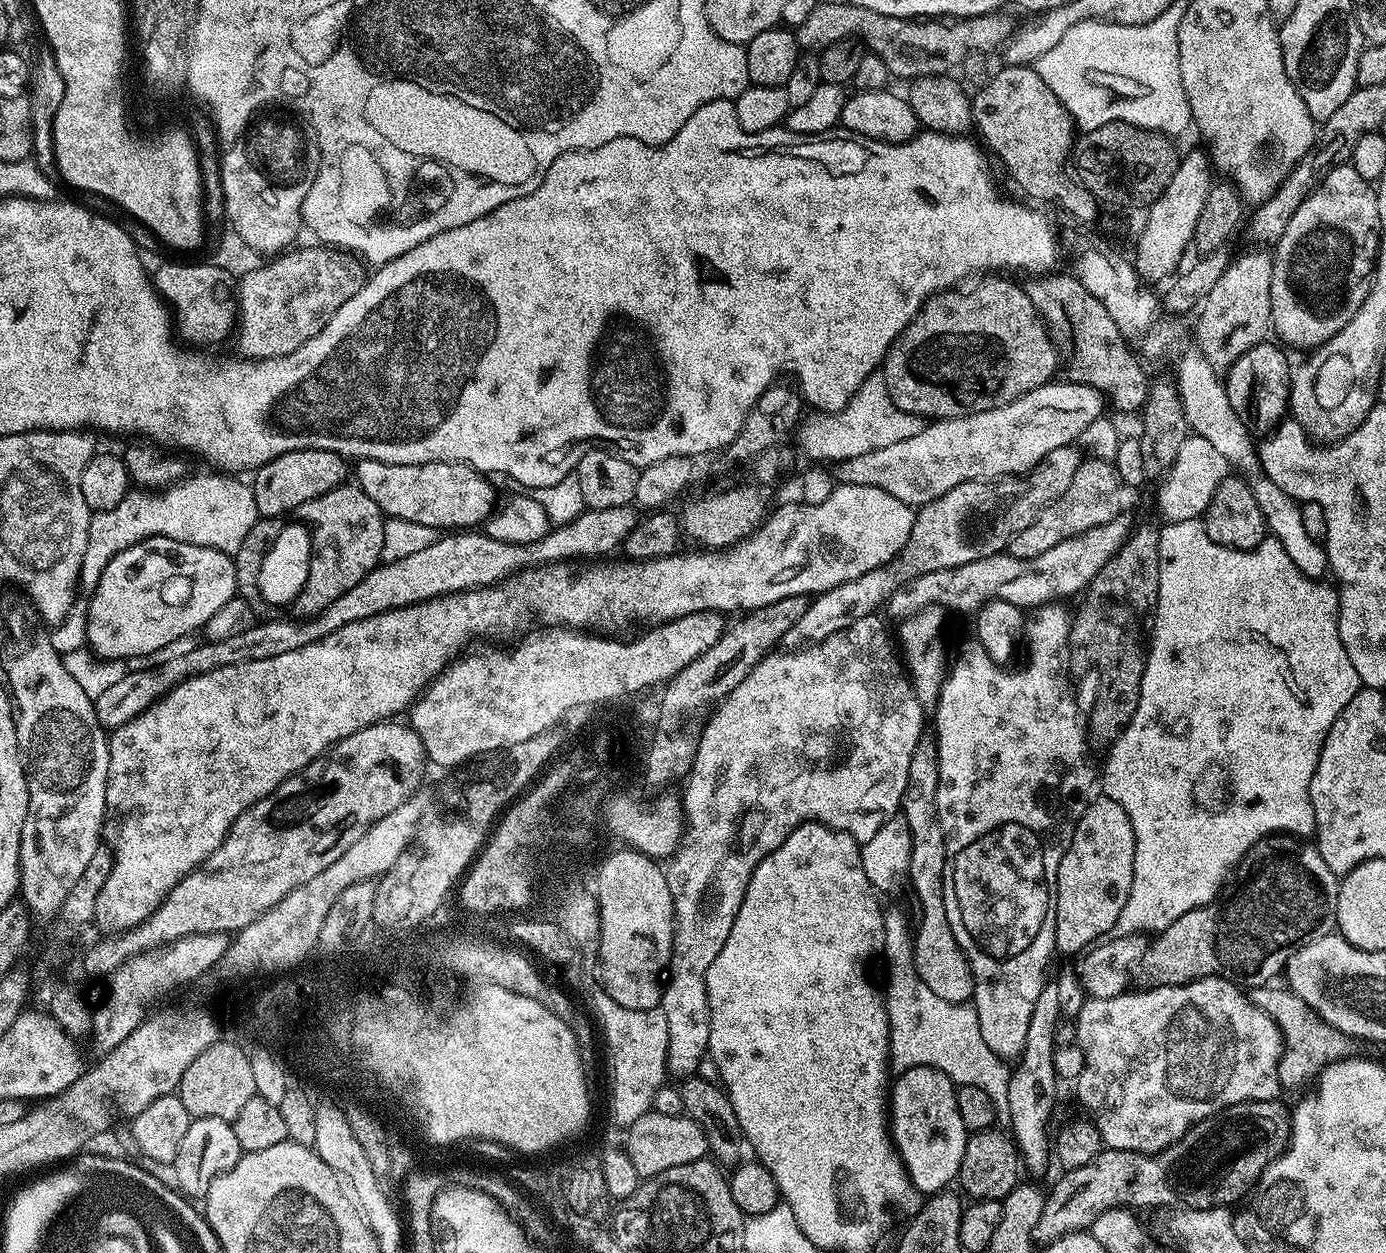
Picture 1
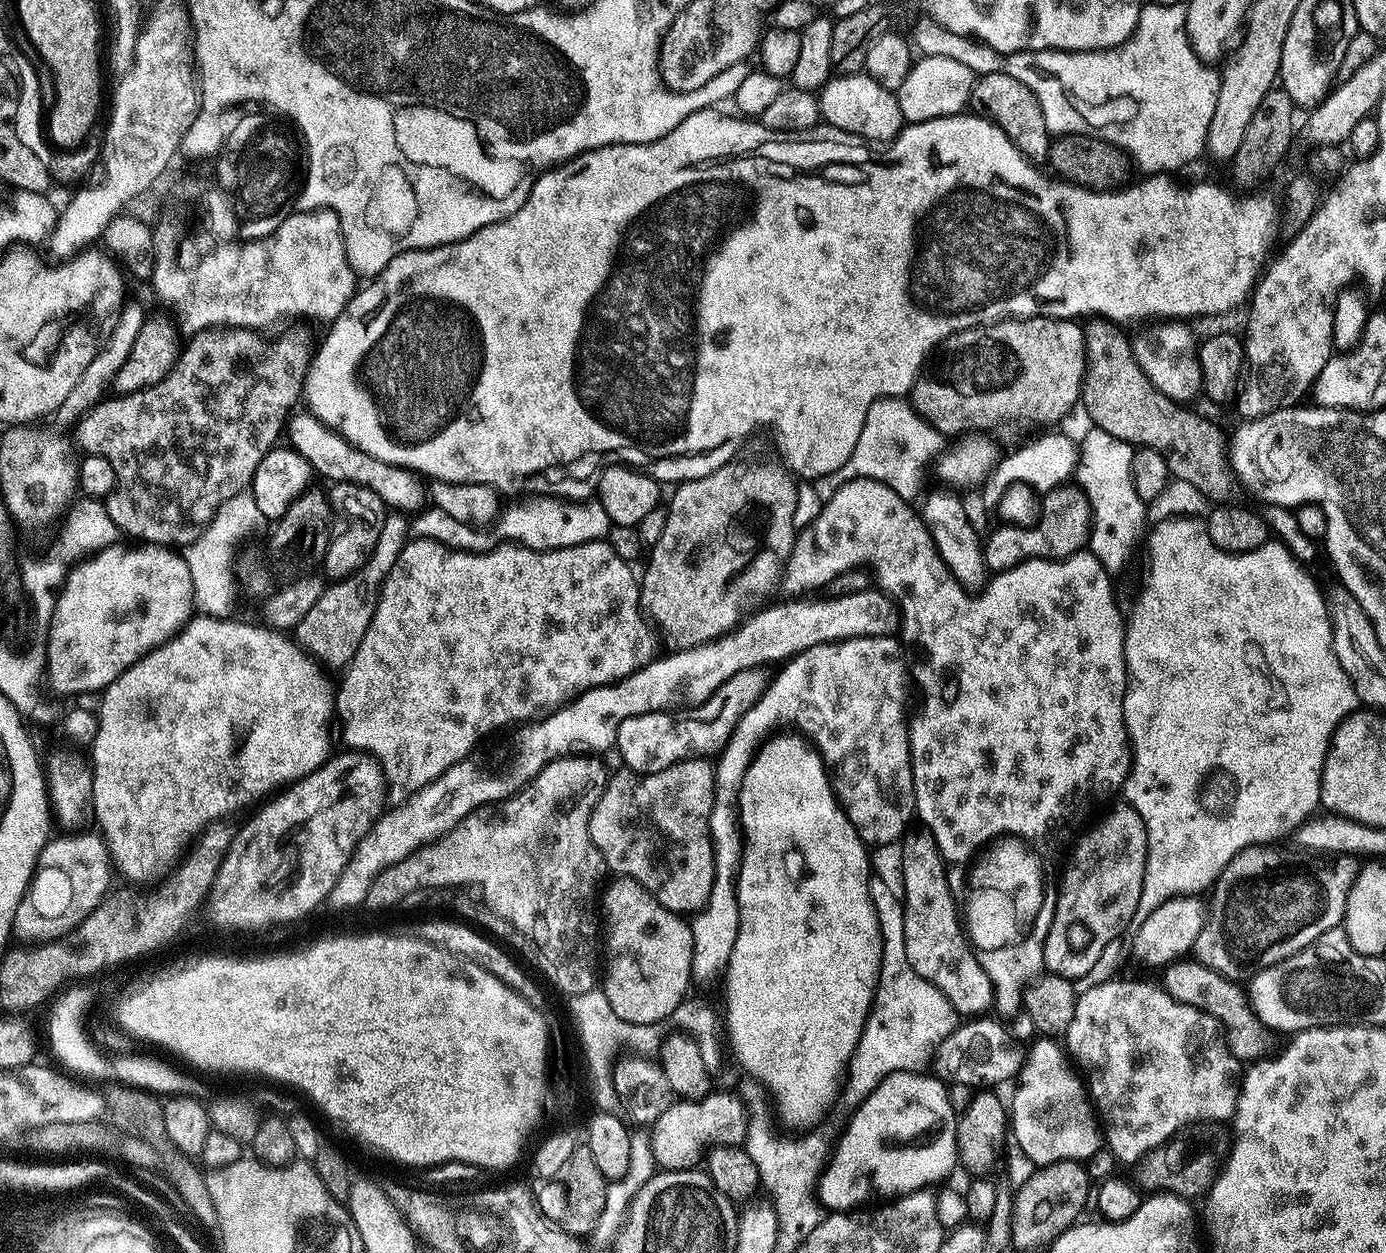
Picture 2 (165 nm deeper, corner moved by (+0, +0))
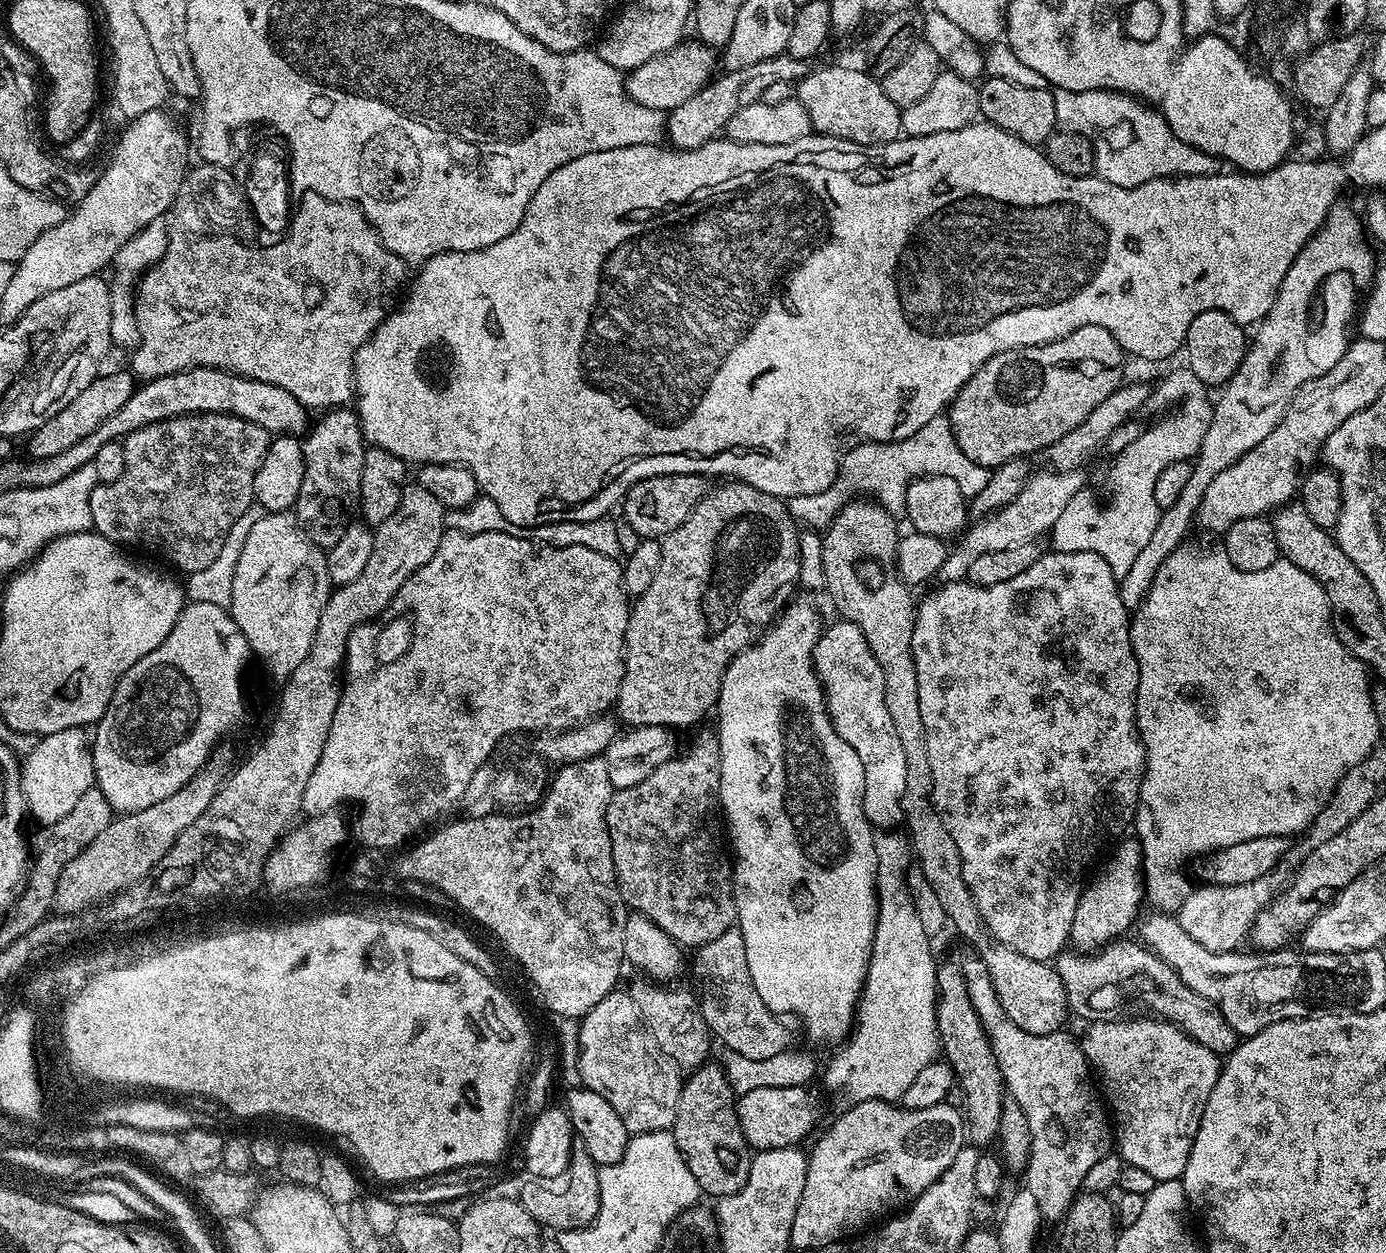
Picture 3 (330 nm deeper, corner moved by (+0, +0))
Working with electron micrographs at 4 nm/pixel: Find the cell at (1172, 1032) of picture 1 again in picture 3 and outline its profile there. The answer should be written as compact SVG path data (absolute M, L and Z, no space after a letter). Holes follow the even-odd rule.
M1112 1018L1097 1019L1097 1024L1092 1024L1085 1030L1082 1047L1084 1057L1095 1069L1095 1079L1102 1089L1103 1099L1114 1121L1114 1144L1118 1156L1128 1168L1146 1170L1146 1174L1158 1182L1180 1180L1186 1170L1192 1139L1196 1137L1200 1116L1210 1098L1210 1090L1214 1090L1214 1082L1218 1082L1220 1077L1221 1057L1166 1019L1108 1019Z

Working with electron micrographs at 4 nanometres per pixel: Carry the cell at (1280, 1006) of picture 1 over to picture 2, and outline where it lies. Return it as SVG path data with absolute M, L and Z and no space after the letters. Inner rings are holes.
M1192 958L1173 961L1165 967L1162 975L1163 987L1175 1000L1194 1005L1221 1023L1228 1047L1237 1060L1253 1064L1271 1057L1279 1049L1279 1035L1260 1021L1251 1005L1249 993L1237 981L1226 979L1224 975Z

